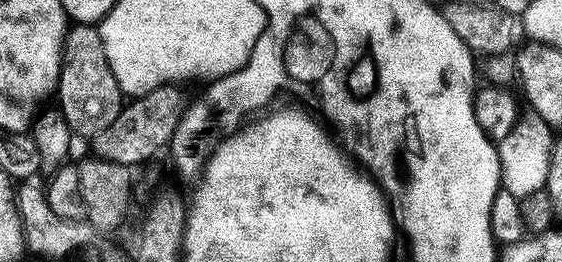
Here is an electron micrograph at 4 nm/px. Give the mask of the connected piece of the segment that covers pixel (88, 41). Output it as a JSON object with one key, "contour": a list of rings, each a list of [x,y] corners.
{"contour":[[[93,24],[70,25],[65,42],[65,61],[61,65],[61,80],[57,86],[56,101],[61,101],[59,113],[74,135],[82,134],[85,140],[103,132],[103,128],[111,128],[115,124],[115,116],[119,116],[123,105],[123,95],[115,80],[115,72],[111,72],[111,64],[107,60],[107,52],[103,52],[103,40],[100,29]]]}

